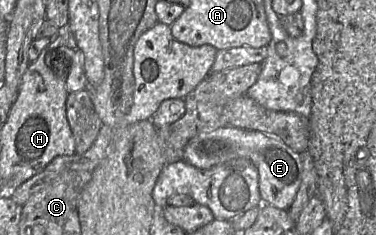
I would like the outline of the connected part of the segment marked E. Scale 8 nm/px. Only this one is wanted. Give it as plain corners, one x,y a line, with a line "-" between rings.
224,126
203,132
192,138
184,149
183,160
199,169
209,169
236,159
249,160
258,171
259,192
263,205
288,210
292,205
303,177
300,153
275,136

